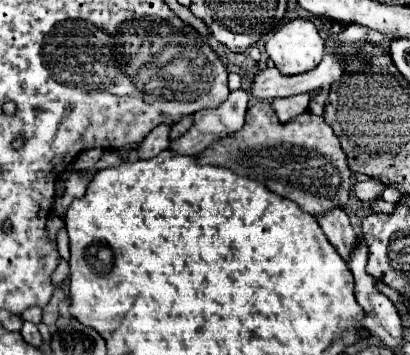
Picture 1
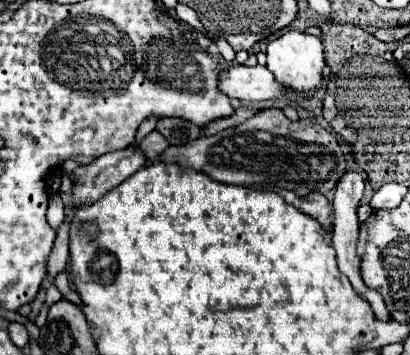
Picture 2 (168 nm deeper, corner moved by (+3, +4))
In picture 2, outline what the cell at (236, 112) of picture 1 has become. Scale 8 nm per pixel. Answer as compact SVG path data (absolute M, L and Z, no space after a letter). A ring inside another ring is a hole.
M153 130L151 134L147 134L141 142L139 142L139 148L141 148L141 152L145 152L145 156L149 158L149 160L153 160L153 158L157 158L165 148L167 148L169 144L165 142L165 138L163 138L163 134L159 134L157 130Z

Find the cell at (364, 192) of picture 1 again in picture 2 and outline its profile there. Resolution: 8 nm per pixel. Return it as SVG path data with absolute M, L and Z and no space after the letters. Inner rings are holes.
M345 172L345 176L339 178L337 186L335 186L335 198L333 198L333 248L337 250L337 262L339 262L339 270L349 278L349 282L353 284L353 288L371 304L375 316L379 320L389 320L389 312L385 308L385 302L381 298L381 294L377 290L371 290L363 284L361 274L359 274L359 264L361 258L357 256L357 240L359 240L359 222L357 222L357 208L359 200L361 200L365 191L365 181L361 178L359 172Z

